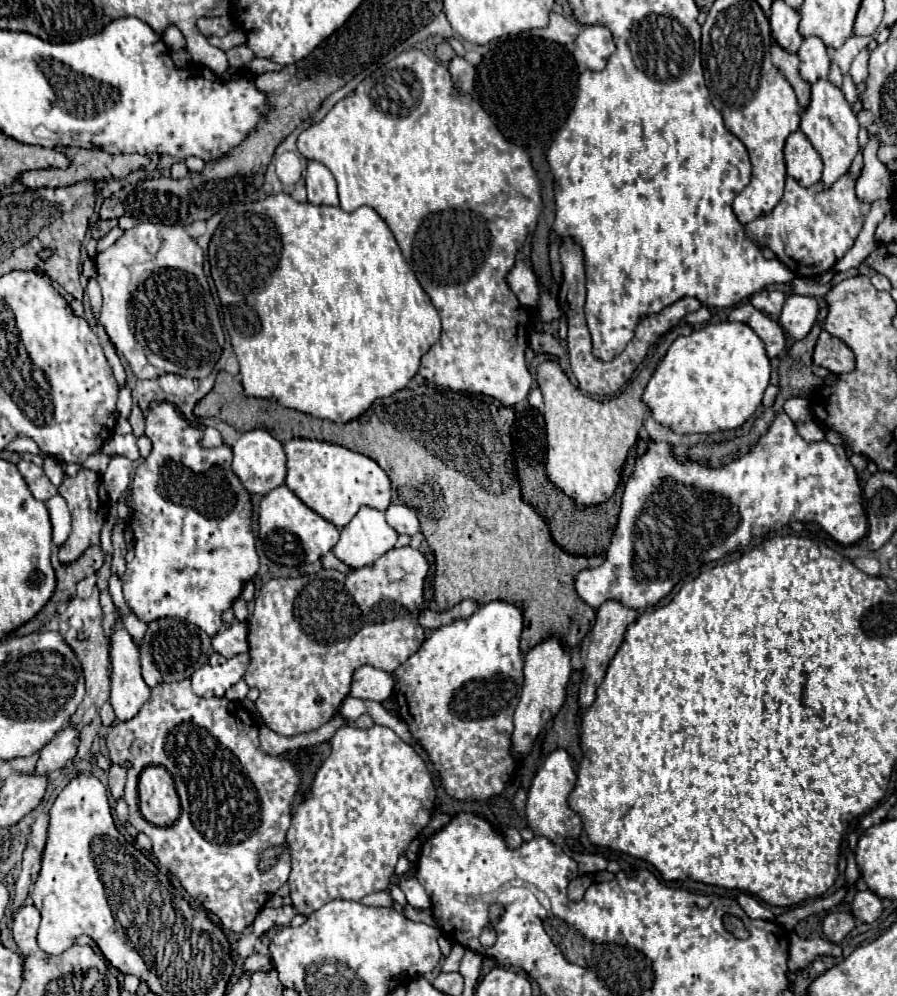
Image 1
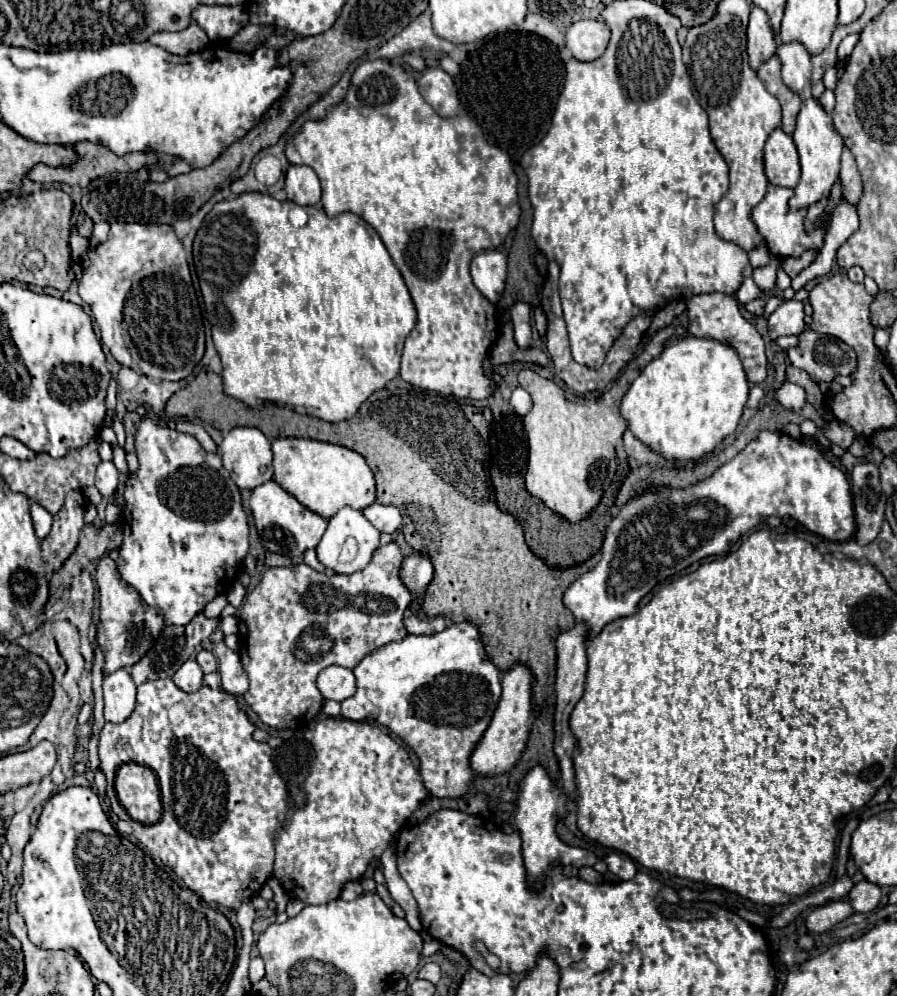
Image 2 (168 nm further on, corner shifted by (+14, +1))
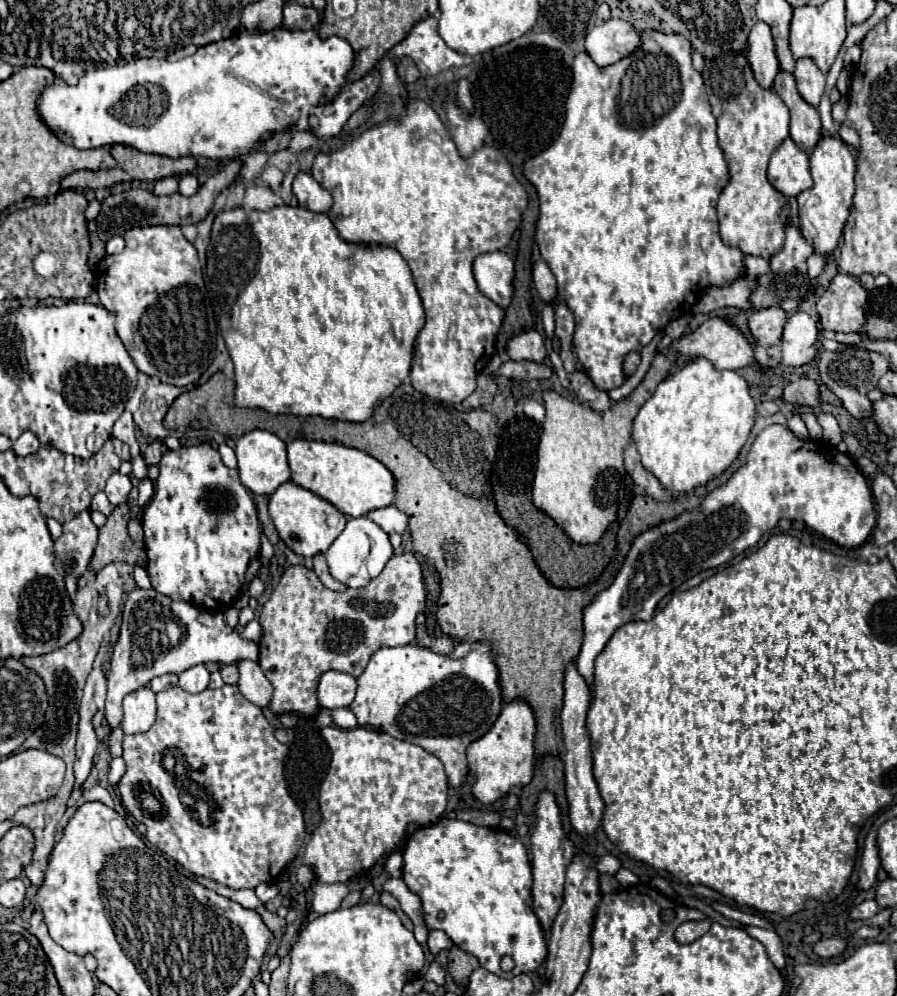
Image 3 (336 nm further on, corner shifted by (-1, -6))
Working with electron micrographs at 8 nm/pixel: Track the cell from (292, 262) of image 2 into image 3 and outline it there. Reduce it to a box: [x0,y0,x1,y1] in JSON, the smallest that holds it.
[207,205,425,423]

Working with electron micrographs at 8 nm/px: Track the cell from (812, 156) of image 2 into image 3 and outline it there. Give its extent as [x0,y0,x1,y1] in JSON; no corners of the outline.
[797,135,855,253]

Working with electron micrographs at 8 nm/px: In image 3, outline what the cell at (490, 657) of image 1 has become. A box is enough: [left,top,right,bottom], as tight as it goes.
[349,641,503,789]

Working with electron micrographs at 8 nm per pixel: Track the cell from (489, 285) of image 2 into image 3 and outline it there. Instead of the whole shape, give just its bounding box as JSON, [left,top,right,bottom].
[473,251,515,309]

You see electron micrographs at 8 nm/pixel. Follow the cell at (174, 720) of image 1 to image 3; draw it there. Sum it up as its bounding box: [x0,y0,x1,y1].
[119,685,305,891]

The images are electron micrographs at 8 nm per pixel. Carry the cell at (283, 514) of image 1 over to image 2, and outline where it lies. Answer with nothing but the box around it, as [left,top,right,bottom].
[250,480,328,558]

